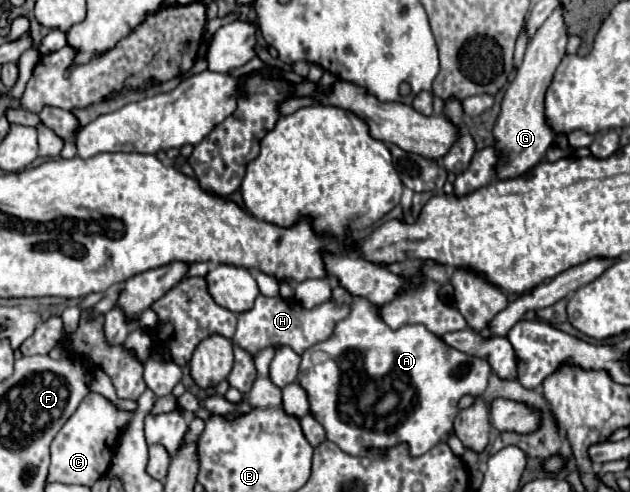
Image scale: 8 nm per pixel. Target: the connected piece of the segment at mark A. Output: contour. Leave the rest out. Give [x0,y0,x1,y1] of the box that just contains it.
[299,285,491,457]

